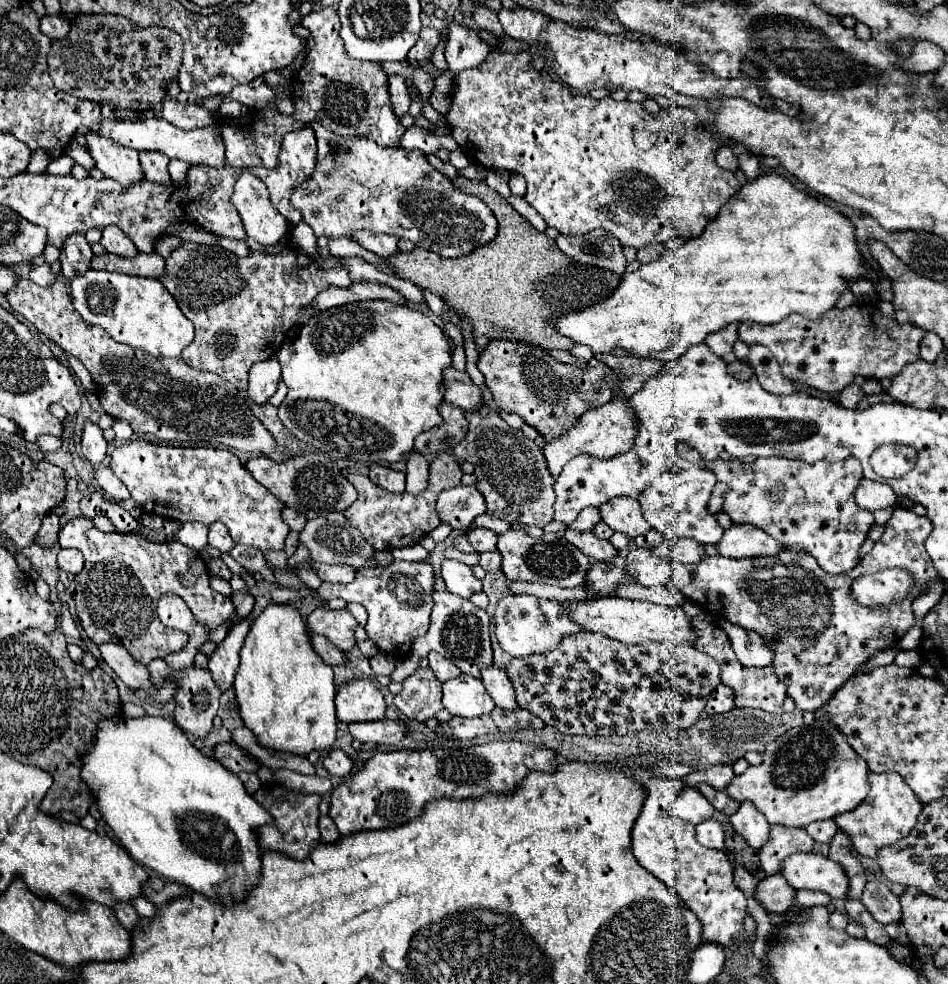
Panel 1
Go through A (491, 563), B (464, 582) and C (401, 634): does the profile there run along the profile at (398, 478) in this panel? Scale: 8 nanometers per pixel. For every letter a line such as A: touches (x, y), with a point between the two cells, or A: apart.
A: apart
B: apart
C: apart

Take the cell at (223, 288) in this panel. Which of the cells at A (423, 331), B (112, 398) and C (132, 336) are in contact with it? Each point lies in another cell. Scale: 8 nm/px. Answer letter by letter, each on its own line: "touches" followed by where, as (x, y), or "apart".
A: touches (279, 347)
B: touches (213, 373)
C: touches (182, 314)

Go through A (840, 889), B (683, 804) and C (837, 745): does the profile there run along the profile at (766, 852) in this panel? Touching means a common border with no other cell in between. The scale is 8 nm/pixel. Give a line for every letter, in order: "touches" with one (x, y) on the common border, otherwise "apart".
A: touches (790, 855)
B: apart
C: touches (787, 826)

